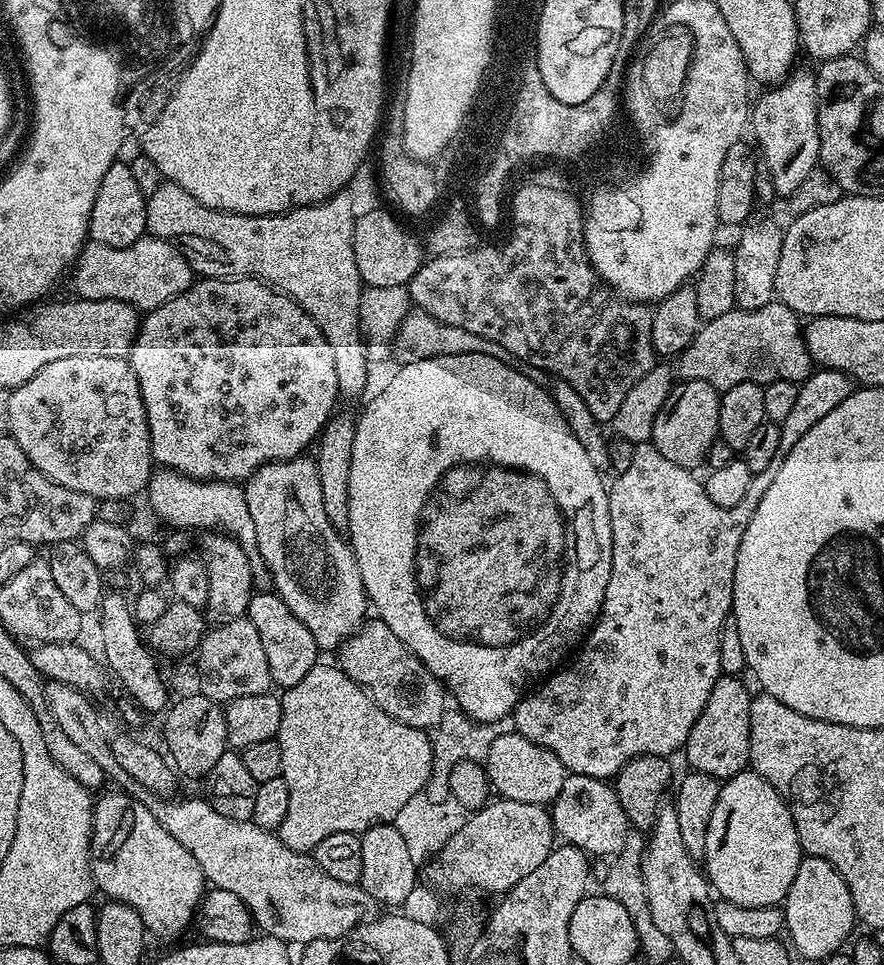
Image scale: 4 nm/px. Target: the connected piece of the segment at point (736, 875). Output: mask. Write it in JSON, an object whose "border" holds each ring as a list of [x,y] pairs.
{"border":[[[751,770],[723,781],[702,857],[703,871],[715,895],[738,906],[783,905],[801,859],[798,830],[778,790]]]}

